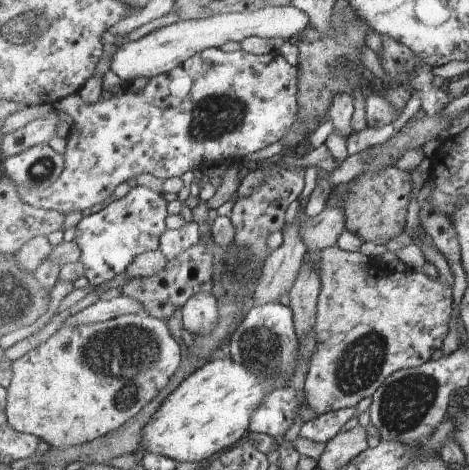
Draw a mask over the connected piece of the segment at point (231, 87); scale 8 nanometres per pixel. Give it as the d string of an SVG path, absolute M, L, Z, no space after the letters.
M210 48L197 53L170 73L152 78L139 91L129 89L110 99L101 97L96 103L85 103L78 93L68 96L53 105L54 111L64 112L73 119L67 137L64 171L49 188L17 185L20 197L31 206L66 216L73 211L90 209L91 212L95 205L107 201L121 183L137 180L139 175L145 173L165 181L168 178L180 178L187 171L239 163L248 153L265 150L283 139L297 123L298 68L289 65L278 52L252 55L241 49L227 53L223 49Z

